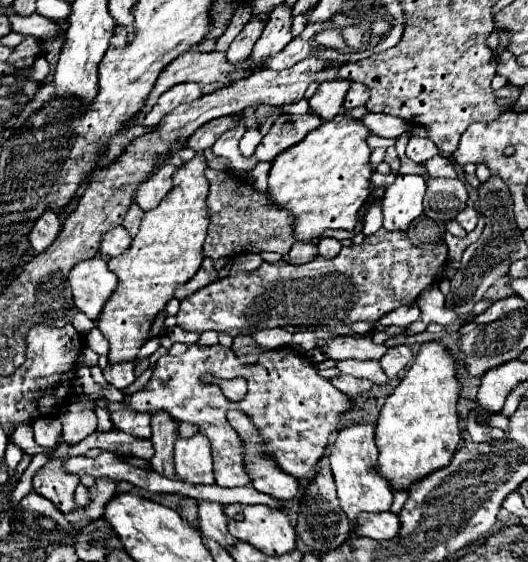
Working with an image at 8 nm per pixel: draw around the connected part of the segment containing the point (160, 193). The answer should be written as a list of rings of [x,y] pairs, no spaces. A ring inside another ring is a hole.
[[[163,164],[157,168],[147,182],[143,182],[135,194],[135,202],[147,212],[153,210],[173,188],[173,172],[177,170],[175,164]]]

